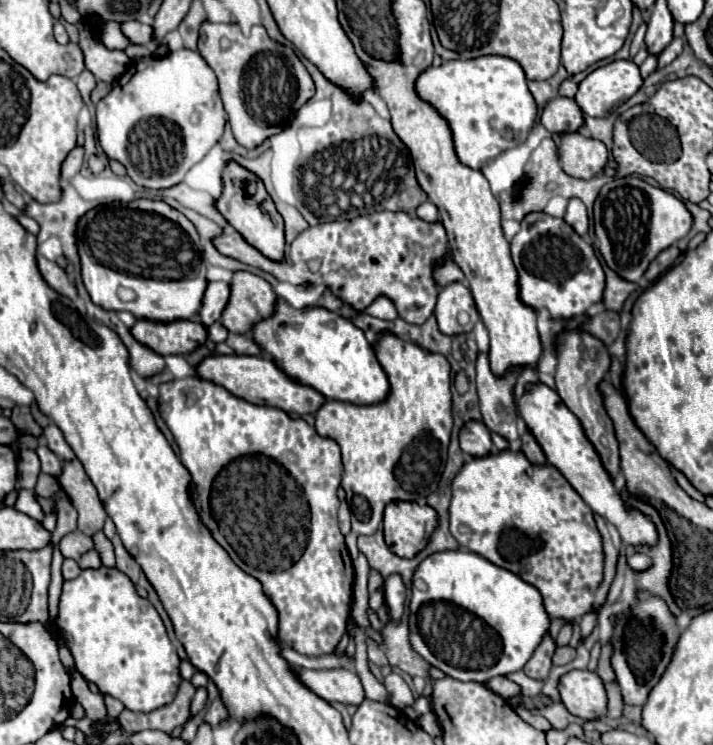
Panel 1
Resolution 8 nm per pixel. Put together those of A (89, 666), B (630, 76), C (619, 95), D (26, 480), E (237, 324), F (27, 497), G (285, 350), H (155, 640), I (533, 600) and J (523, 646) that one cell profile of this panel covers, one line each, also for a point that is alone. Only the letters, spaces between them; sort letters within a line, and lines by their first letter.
A H
B C
D
E
F
G
I J

